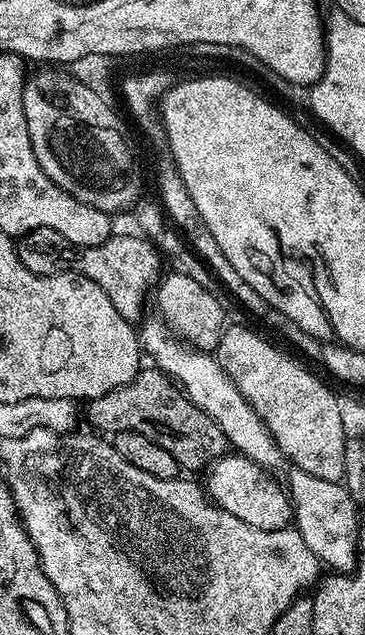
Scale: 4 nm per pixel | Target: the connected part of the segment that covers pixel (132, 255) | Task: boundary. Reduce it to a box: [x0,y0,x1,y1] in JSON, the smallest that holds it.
[16,228,162,323]

